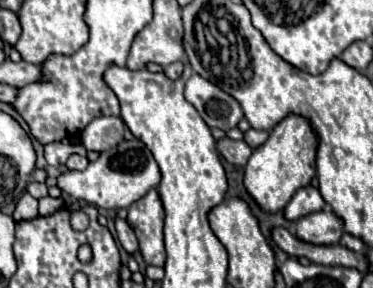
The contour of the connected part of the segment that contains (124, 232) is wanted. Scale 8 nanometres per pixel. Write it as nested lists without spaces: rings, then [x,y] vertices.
[[[116,218],[116,234],[118,234],[118,240],[120,240],[120,244],[124,246],[126,252],[136,252],[138,250],[138,240],[136,240],[136,236],[134,236],[134,232],[128,226],[126,220]]]

